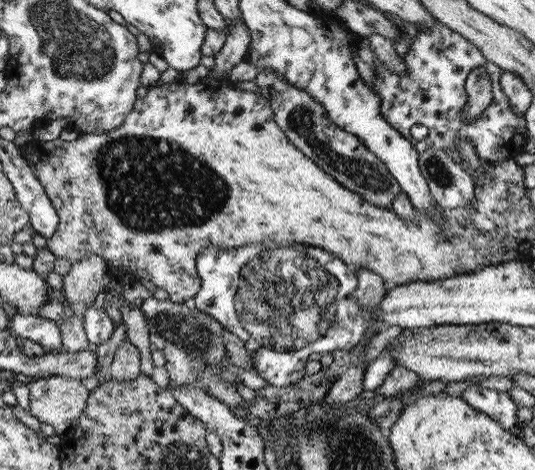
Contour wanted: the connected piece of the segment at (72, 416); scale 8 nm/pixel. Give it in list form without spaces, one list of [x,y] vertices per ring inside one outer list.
[[[52,376],[31,380],[28,393],[27,411],[39,422],[51,424],[55,434],[60,436],[75,426],[89,392],[79,379]]]

